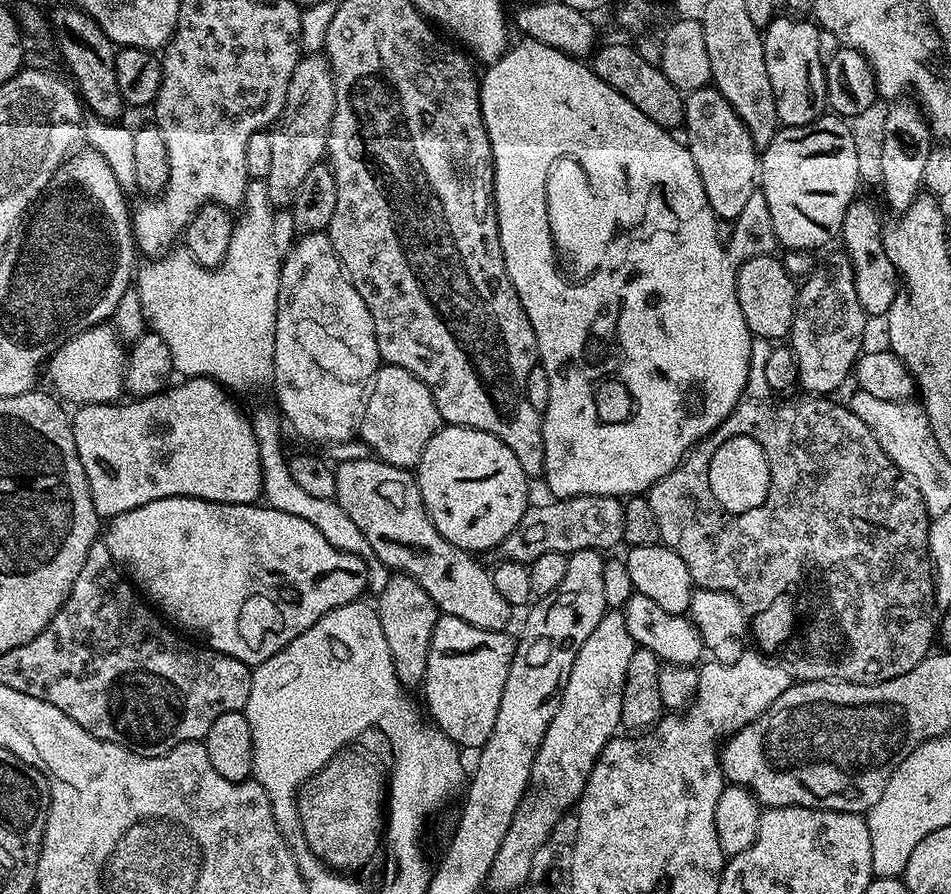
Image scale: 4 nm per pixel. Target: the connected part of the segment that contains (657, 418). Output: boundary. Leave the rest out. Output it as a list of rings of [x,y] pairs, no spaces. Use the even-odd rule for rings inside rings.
[[[539,42],[515,44],[505,51],[494,63],[487,65],[485,74],[479,81],[480,113],[484,119],[484,129],[490,138],[492,151],[492,198],[496,201],[496,221],[500,245],[504,255],[506,274],[514,282],[514,290],[534,326],[539,367],[545,368],[550,378],[550,402],[542,413],[544,425],[544,474],[543,483],[548,483],[553,497],[569,500],[572,496],[618,496],[627,498],[647,493],[648,489],[670,474],[688,455],[688,450],[698,440],[704,439],[722,423],[741,403],[748,386],[748,367],[754,363],[752,343],[754,337],[742,318],[734,285],[738,270],[750,258],[773,255],[778,241],[773,230],[766,196],[759,188],[752,191],[749,201],[736,220],[732,222],[732,232],[728,243],[720,244],[716,237],[718,217],[713,214],[706,190],[700,181],[694,158],[683,143],[675,140],[673,133],[659,128],[642,110],[633,108],[622,94],[615,92],[602,78],[594,76],[589,65],[567,52],[550,50]],[[760,211],[760,221],[752,220],[752,215]],[[552,236],[572,236],[572,248],[584,252],[584,264],[596,268],[584,284],[572,285],[560,273],[556,261],[556,240]]]

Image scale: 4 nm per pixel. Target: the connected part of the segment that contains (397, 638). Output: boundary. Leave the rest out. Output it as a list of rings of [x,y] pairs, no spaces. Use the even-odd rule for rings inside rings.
[[[403,574],[389,575],[386,586],[378,594],[378,600],[380,600],[378,611],[382,622],[382,634],[386,638],[386,646],[390,646],[390,658],[394,658],[396,676],[405,689],[419,689],[424,683],[424,675],[426,674],[426,658],[430,654],[432,628],[436,621],[440,619],[442,613],[430,598],[430,594],[426,594],[426,590],[422,590],[422,586],[418,586],[418,582],[414,582],[414,578]]]

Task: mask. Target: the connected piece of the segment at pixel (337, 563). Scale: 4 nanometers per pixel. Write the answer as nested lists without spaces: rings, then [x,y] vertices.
[[[193,496],[162,498],[141,508],[111,517],[107,521],[102,543],[110,550],[112,559],[130,577],[131,583],[173,625],[181,624],[186,631],[197,632],[205,640],[201,641],[207,647],[213,648],[215,652],[226,654],[230,658],[238,658],[243,664],[249,666],[266,662],[274,654],[278,654],[286,645],[294,642],[294,638],[298,638],[298,634],[310,630],[310,626],[314,626],[314,622],[318,622],[318,618],[322,618],[330,610],[334,610],[338,606],[357,603],[363,597],[360,595],[368,588],[368,567],[361,556],[355,556],[330,546],[330,542],[326,542],[326,538],[322,538],[322,534],[318,534],[318,530],[314,530],[314,526],[310,526],[310,522],[306,522],[306,518],[294,518],[294,514],[282,514],[282,510],[274,510],[256,504],[215,504],[209,500],[195,500]]]

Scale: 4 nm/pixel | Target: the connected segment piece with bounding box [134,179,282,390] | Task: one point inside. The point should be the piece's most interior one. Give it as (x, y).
(219, 322)

